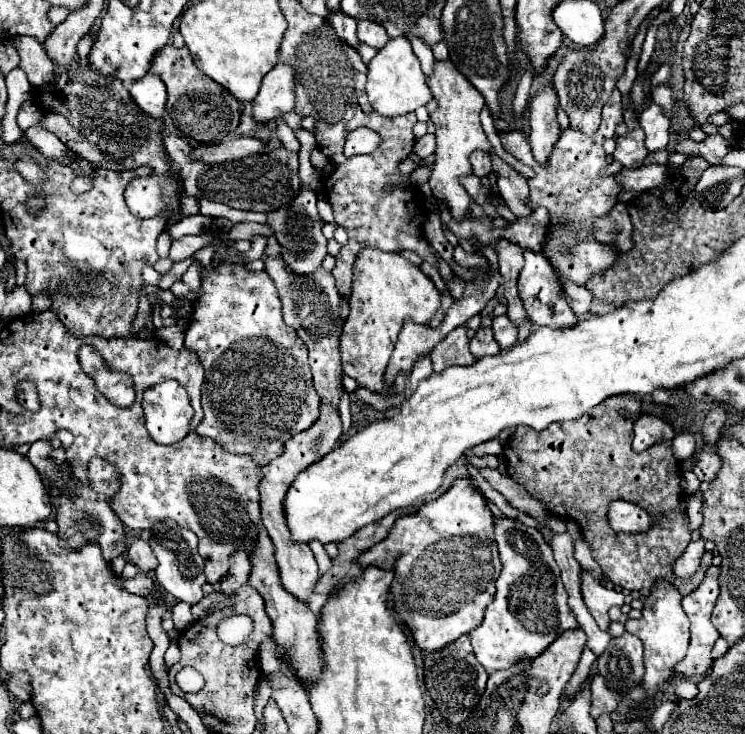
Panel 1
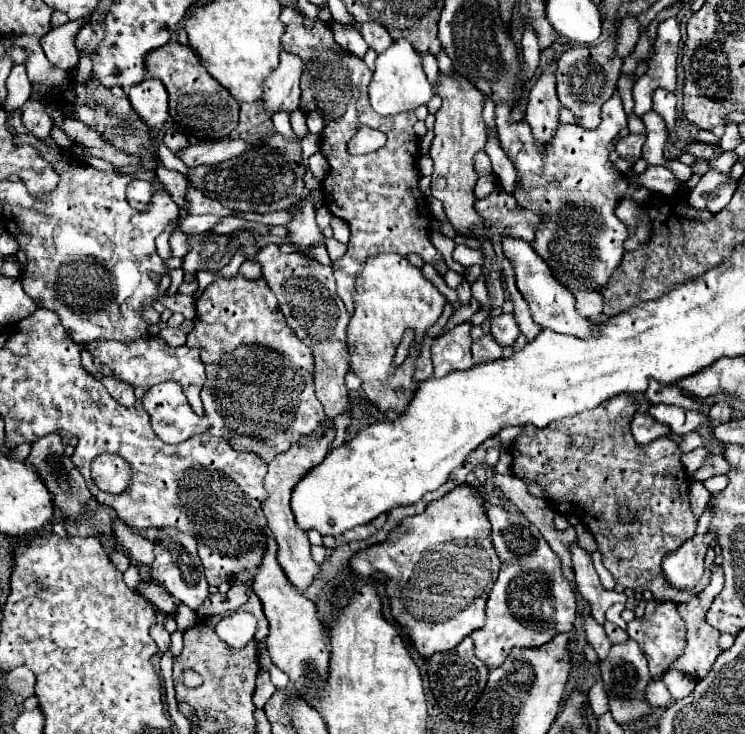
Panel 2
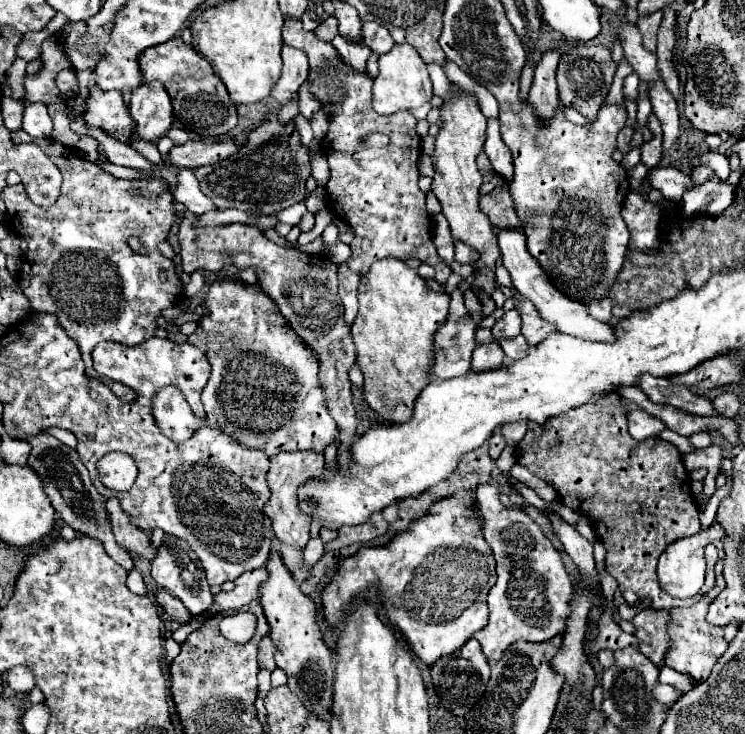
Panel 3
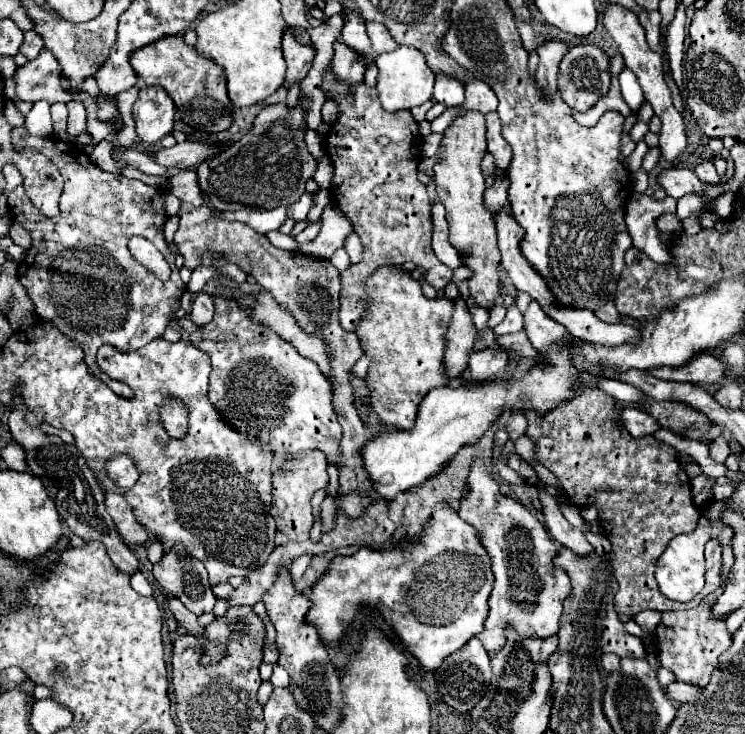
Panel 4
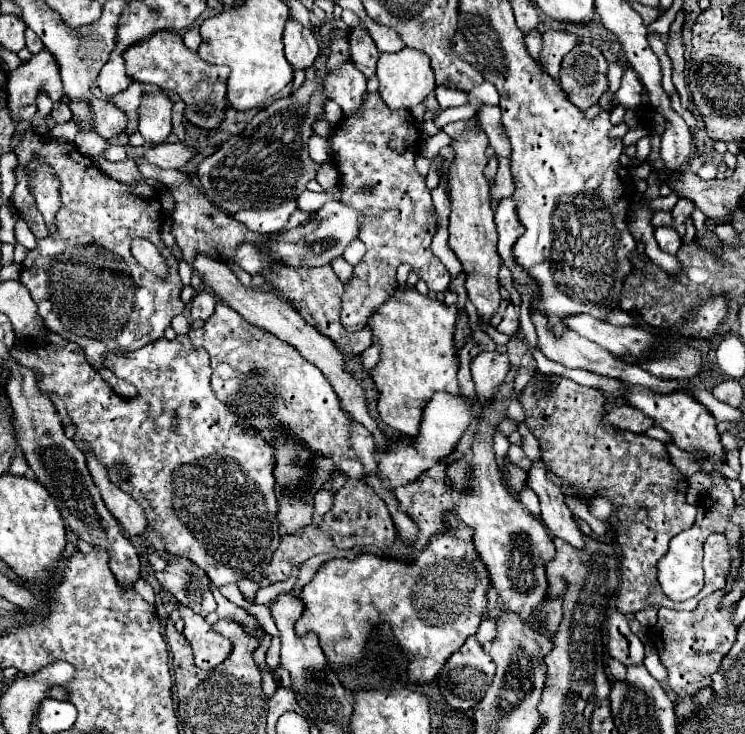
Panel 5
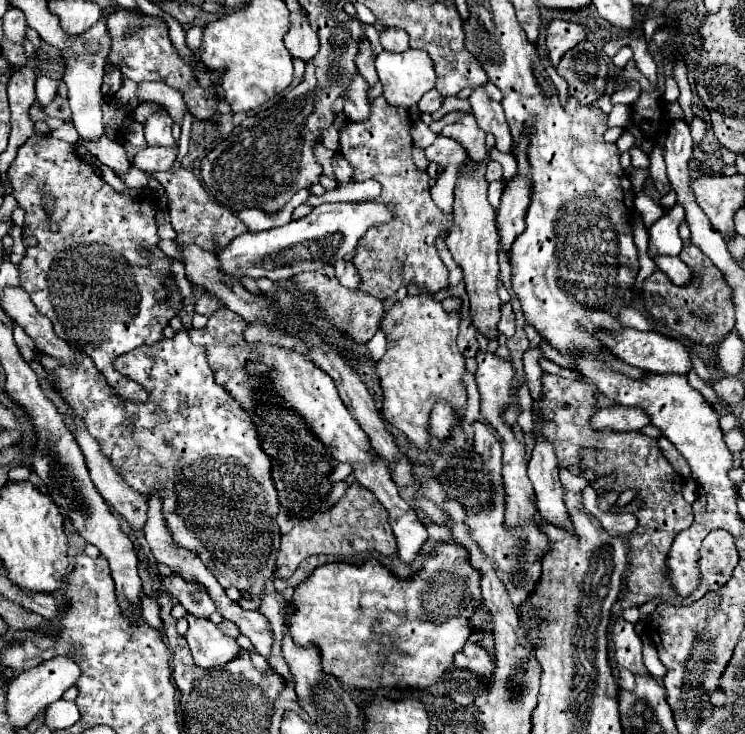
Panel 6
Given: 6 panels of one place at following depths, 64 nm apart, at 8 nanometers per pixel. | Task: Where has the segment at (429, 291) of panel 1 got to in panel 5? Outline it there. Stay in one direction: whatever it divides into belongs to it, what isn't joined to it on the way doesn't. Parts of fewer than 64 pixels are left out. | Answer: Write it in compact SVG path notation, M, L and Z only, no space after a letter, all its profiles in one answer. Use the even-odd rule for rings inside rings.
M416 288L396 290L382 306L378 306L370 324L374 342L382 344L382 354L380 362L372 368L372 378L380 392L380 418L390 428L414 438L420 428L424 404L430 402L432 394L448 392L456 398L462 398L456 380L460 370L460 358L454 342L456 322L456 306L446 306L440 300L422 296Z

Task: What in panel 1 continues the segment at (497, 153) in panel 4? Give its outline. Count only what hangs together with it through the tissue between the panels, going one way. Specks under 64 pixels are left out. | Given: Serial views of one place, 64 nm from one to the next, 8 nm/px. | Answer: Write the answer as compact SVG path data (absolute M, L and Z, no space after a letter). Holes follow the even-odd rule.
M492 152L490 158L492 158L492 164L494 164L494 172L498 176L500 196L504 198L504 202L508 204L512 214L516 214L516 216L530 214L532 208L526 206L526 202L528 202L528 184L526 184L526 180L508 162L504 162L496 152Z

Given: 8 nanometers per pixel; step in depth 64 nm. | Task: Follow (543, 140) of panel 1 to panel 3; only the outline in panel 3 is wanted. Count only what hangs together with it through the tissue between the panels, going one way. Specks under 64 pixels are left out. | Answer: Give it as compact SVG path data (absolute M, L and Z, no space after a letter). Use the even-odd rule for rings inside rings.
M548 50L540 56L540 62L536 64L536 74L528 98L536 106L536 114L540 118L552 118L560 104L556 90L556 68L560 58L560 50Z

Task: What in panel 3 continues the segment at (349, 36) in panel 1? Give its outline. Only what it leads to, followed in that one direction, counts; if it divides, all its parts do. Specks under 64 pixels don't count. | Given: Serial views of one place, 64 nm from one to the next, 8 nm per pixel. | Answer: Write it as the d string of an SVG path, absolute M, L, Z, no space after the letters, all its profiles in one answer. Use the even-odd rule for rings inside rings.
M336 36L332 40L332 46L336 48L336 52L340 54L342 62L348 62L348 66L352 66L352 70L366 70L366 60L372 54L372 50L366 44L356 44L356 42L348 42L342 36Z

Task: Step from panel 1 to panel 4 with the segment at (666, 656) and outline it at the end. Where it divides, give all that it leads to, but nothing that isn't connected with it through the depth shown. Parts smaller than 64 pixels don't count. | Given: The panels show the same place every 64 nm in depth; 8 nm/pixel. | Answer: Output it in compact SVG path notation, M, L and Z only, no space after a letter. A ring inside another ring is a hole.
M644 610L644 612L638 612L638 614L634 616L634 620L636 620L636 622L644 628L644 632L648 634L648 638L646 638L646 650L648 650L648 652L654 650L652 644L650 644L650 636L654 634L654 630L656 630L660 618L662 618L662 614L660 614L658 610Z

